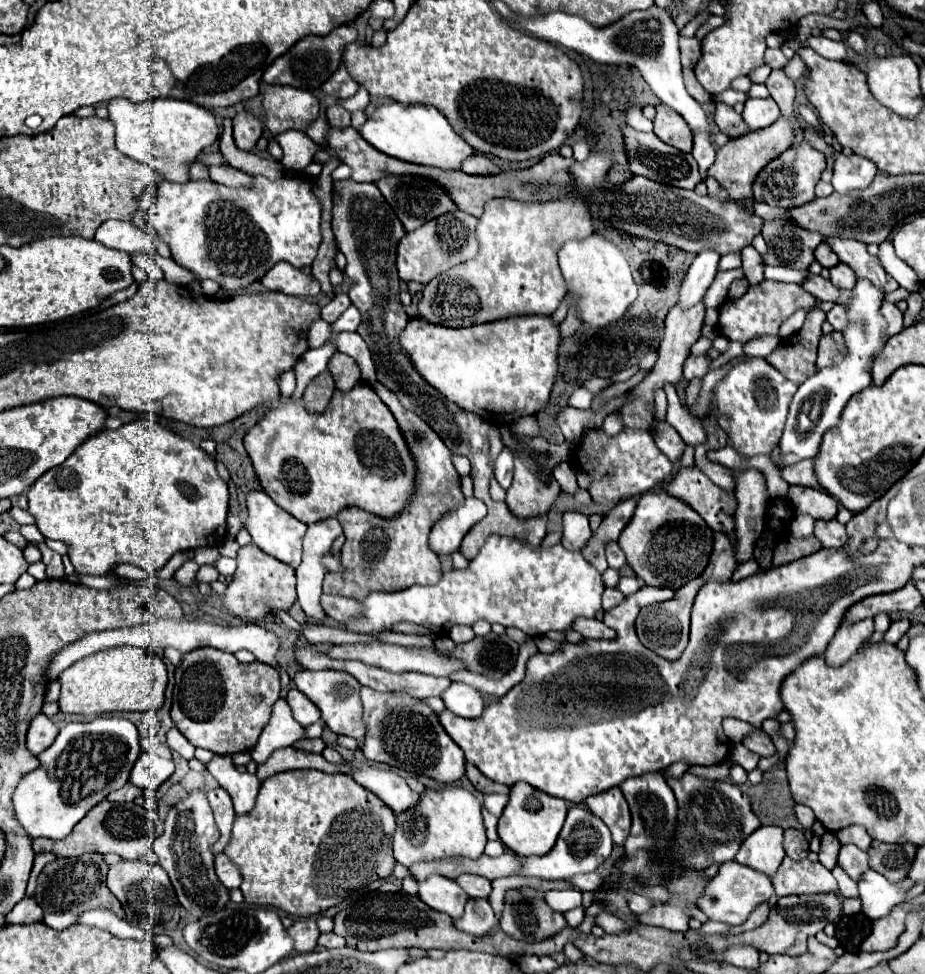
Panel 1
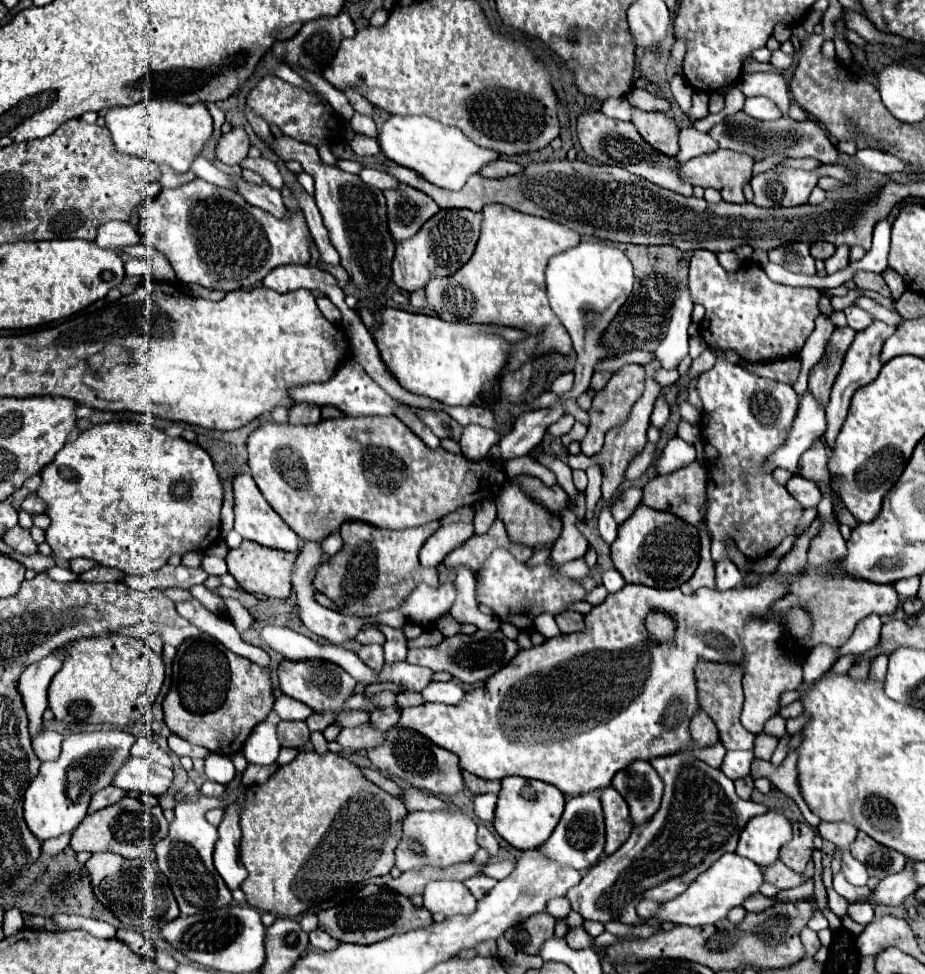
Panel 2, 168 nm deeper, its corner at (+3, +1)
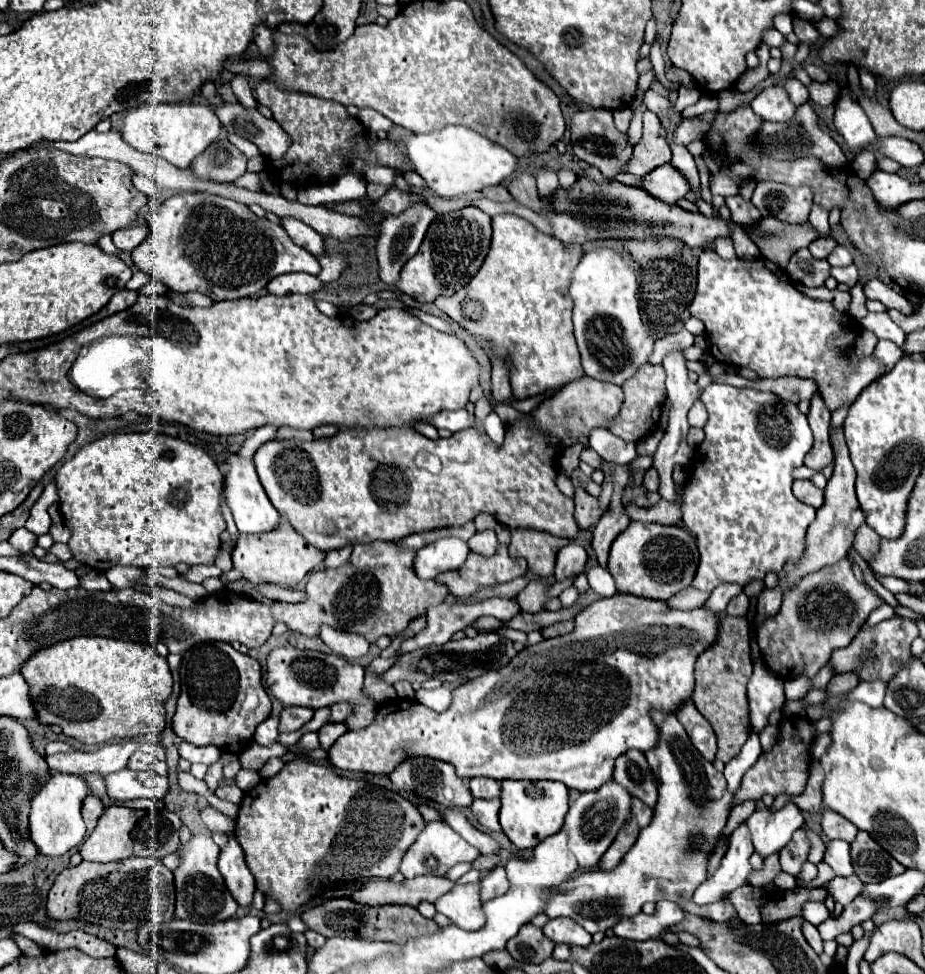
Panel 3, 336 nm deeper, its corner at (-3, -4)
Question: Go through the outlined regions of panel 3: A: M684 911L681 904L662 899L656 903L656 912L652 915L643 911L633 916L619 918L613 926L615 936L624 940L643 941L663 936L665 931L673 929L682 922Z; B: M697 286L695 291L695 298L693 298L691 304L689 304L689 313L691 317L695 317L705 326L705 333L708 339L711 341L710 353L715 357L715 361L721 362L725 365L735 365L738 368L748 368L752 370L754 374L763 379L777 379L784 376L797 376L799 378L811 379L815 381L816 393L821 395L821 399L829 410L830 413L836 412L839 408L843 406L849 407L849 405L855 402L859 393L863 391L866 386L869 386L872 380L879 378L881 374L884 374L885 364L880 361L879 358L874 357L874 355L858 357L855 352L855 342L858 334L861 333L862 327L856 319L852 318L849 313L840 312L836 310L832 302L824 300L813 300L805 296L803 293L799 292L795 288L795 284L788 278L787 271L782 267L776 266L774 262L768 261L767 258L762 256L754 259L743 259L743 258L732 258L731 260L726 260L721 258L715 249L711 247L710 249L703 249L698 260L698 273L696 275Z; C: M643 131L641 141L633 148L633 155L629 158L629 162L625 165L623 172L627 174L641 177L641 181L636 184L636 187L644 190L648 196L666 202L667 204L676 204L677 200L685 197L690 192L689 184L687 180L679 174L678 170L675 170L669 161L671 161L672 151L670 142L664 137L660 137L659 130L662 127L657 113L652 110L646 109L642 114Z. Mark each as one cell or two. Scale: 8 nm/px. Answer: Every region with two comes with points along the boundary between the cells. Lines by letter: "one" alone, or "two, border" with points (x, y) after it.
A: one
B: one
C: two, border (668, 163), (655, 166), (641, 177)

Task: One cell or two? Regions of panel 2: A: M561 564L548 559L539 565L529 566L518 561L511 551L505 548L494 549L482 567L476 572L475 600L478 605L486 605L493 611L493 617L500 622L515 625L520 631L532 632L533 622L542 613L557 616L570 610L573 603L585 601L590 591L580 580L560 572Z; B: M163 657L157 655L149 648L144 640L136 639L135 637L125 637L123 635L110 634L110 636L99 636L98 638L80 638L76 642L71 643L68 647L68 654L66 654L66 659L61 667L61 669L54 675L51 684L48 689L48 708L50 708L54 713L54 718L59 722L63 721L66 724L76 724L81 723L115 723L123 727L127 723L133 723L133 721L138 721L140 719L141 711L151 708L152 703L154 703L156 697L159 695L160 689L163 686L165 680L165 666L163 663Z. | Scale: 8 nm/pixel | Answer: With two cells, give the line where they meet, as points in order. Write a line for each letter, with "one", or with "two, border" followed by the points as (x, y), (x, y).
A: one
B: one

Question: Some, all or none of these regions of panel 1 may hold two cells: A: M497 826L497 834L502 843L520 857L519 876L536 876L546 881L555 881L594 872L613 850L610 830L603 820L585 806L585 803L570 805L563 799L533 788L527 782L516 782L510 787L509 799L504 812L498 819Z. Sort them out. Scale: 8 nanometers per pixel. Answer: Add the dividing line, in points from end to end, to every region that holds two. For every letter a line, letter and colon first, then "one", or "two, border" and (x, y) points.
A: two, border (570, 805), (552, 847), (545, 853), (532, 854), (520, 858)

